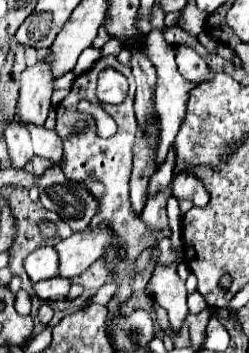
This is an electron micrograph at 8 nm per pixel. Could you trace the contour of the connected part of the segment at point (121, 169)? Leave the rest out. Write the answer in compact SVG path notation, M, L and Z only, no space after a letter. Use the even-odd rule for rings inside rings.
M106 56L100 58L88 72L84 72L82 76L78 76L74 80L74 86L70 90L70 94L56 106L56 130L60 130L62 138L64 138L64 176L72 182L84 184L84 188L96 198L98 202L98 212L94 214L90 226L108 226L114 234L112 246L116 246L116 252L112 258L108 258L110 248L106 250L104 258L106 258L106 268L110 274L114 274L114 284L118 286L116 294L112 296L112 300L108 302L108 322L112 322L112 318L116 318L116 314L120 314L120 306L132 298L134 294L134 276L136 276L136 258L142 250L148 247L156 246L164 237L171 237L172 231L169 226L162 230L154 231L132 214L130 208L130 198L128 198L128 178L130 178L130 170L132 170L132 146L134 146L134 138L136 138L136 130L138 130L138 122L134 112L134 97L136 92L135 79L132 78L132 70L128 66L122 66L116 56ZM106 68L114 68L118 72L122 72L128 78L129 91L126 100L122 104L104 104L104 110L114 118L114 122L118 124L118 132L112 138L98 138L96 136L96 124L94 118L90 114L84 114L78 110L78 102L80 100L88 100L88 102L98 102L96 98L96 80L98 74ZM120 246L126 246L126 254L120 256Z

